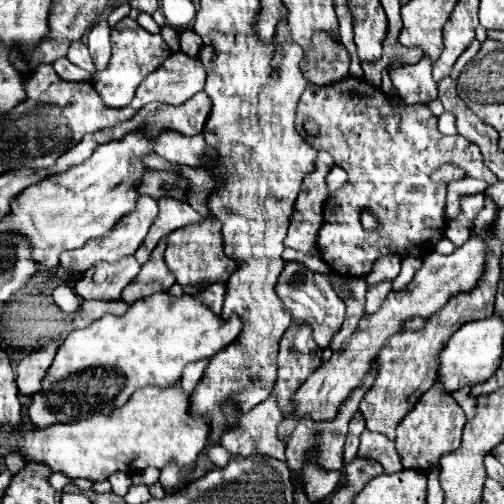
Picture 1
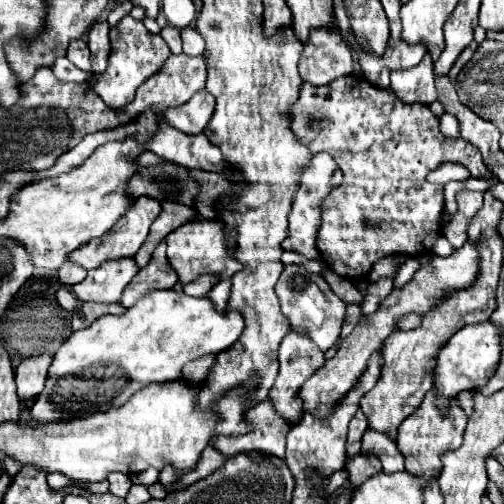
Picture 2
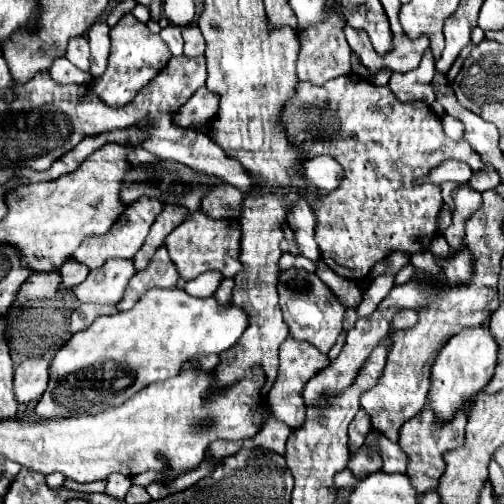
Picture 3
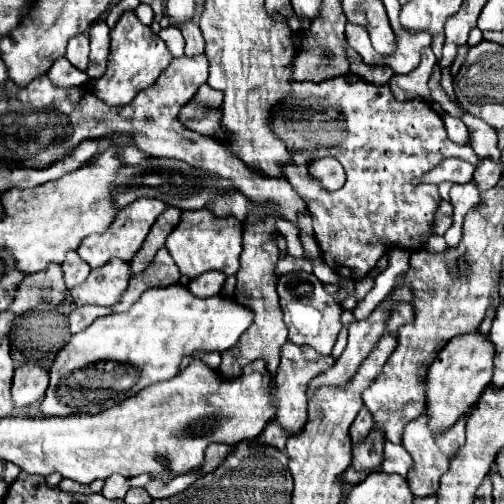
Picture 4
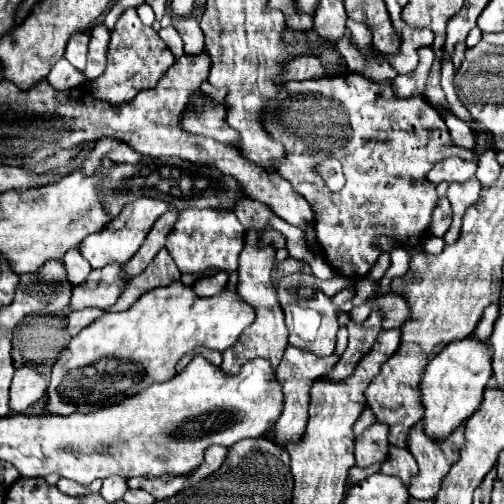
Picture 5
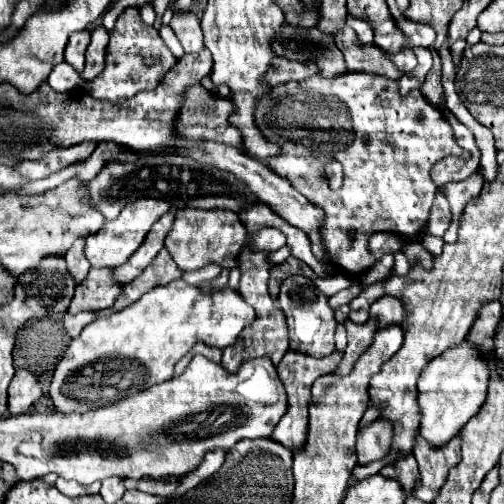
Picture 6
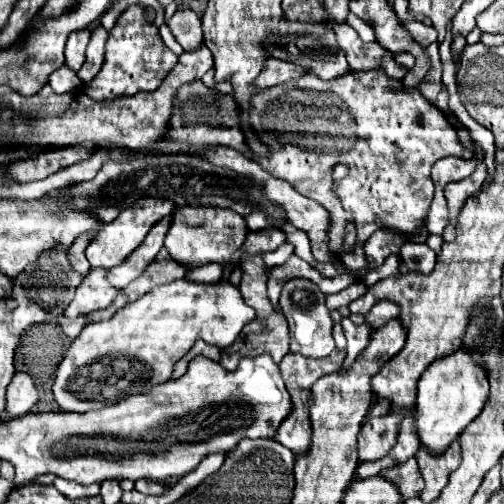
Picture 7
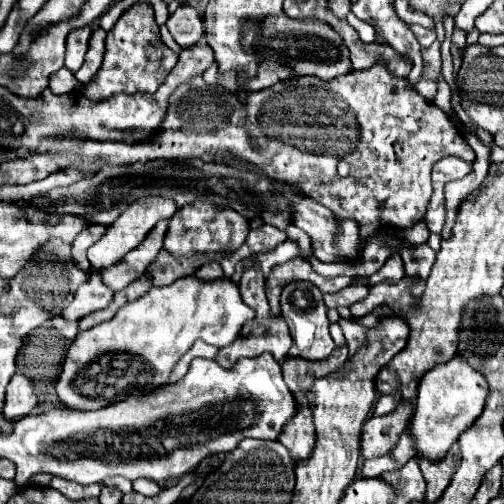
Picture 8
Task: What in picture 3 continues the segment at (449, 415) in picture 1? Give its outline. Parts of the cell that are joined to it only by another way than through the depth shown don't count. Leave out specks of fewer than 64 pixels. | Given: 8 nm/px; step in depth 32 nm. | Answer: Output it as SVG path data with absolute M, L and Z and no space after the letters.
M428 402L418 416L414 416L412 420L408 420L402 426L398 444L410 456L408 478L412 480L412 486L416 488L418 494L426 494L426 492L438 488L438 480L444 474L444 454L452 452L452 450L456 450L464 444L464 426L466 426L466 414L464 412L458 412L456 418L450 424L436 426L434 424L434 414L432 414Z

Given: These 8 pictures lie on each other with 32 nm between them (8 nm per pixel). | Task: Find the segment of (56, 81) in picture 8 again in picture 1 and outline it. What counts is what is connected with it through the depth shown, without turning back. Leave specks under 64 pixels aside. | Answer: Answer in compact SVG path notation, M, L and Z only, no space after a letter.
M60 58L60 60L56 60L52 66L54 66L56 74L58 74L62 80L66 80L66 82L92 80L92 74L90 74L90 72L84 72L82 68L76 68L68 58Z

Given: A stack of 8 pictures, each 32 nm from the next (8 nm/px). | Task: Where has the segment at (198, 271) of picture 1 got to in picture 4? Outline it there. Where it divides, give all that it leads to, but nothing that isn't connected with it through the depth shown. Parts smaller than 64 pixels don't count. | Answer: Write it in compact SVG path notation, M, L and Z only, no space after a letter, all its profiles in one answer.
M188 210L182 212L180 224L170 232L166 240L166 248L174 258L180 274L188 278L196 278L210 270L220 270L226 276L238 272L238 256L240 256L240 222L234 216L218 218L210 210Z

